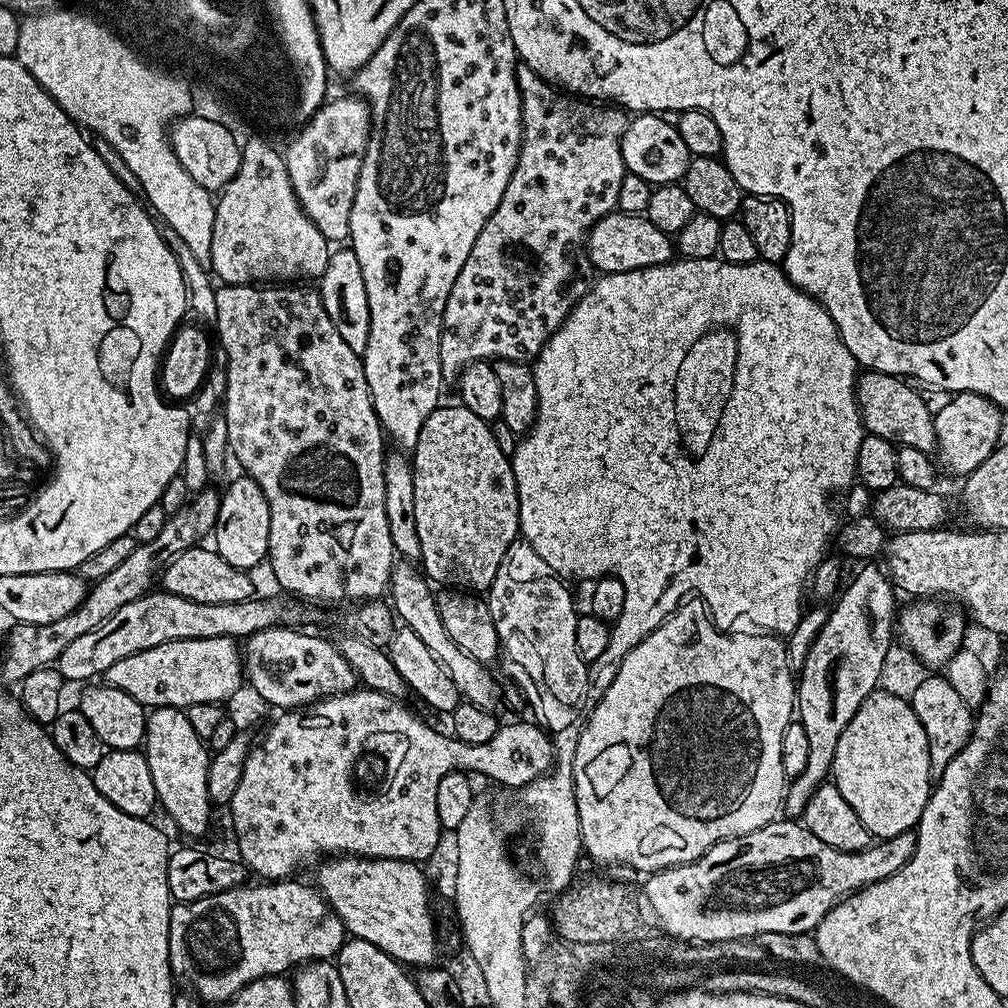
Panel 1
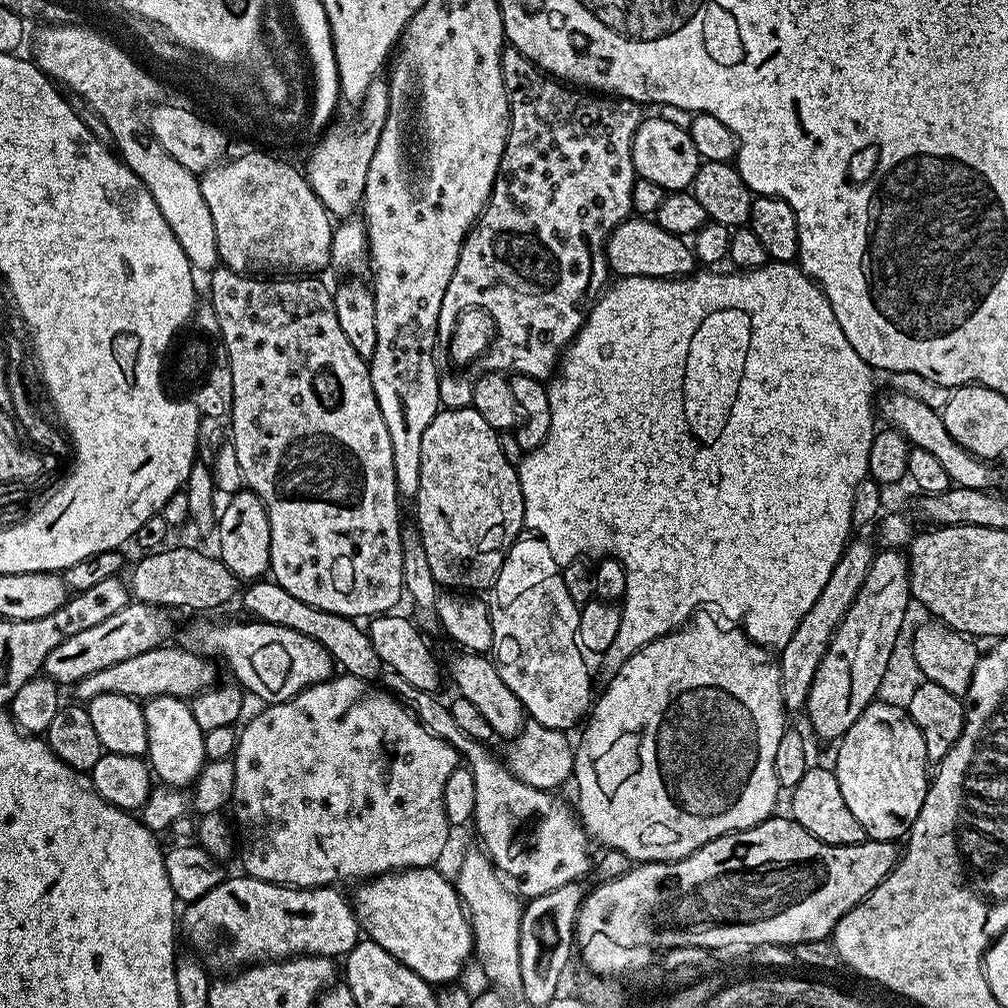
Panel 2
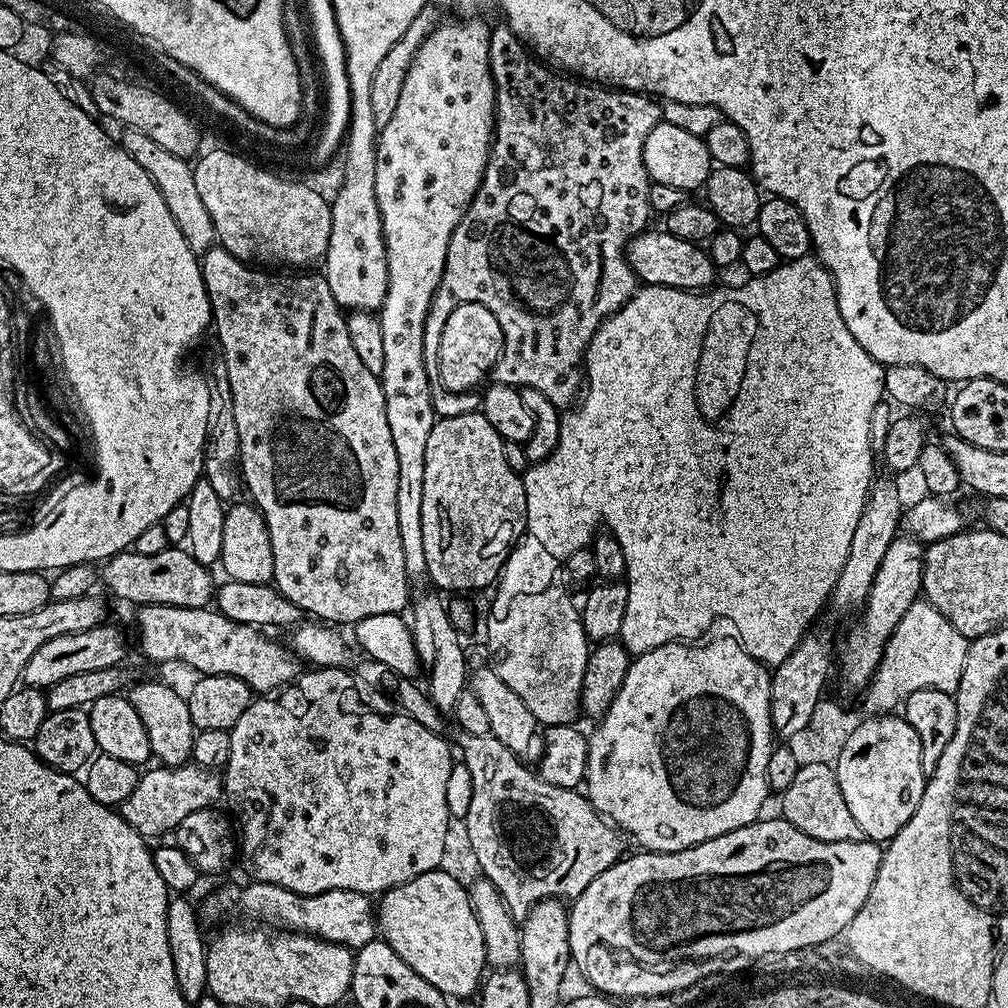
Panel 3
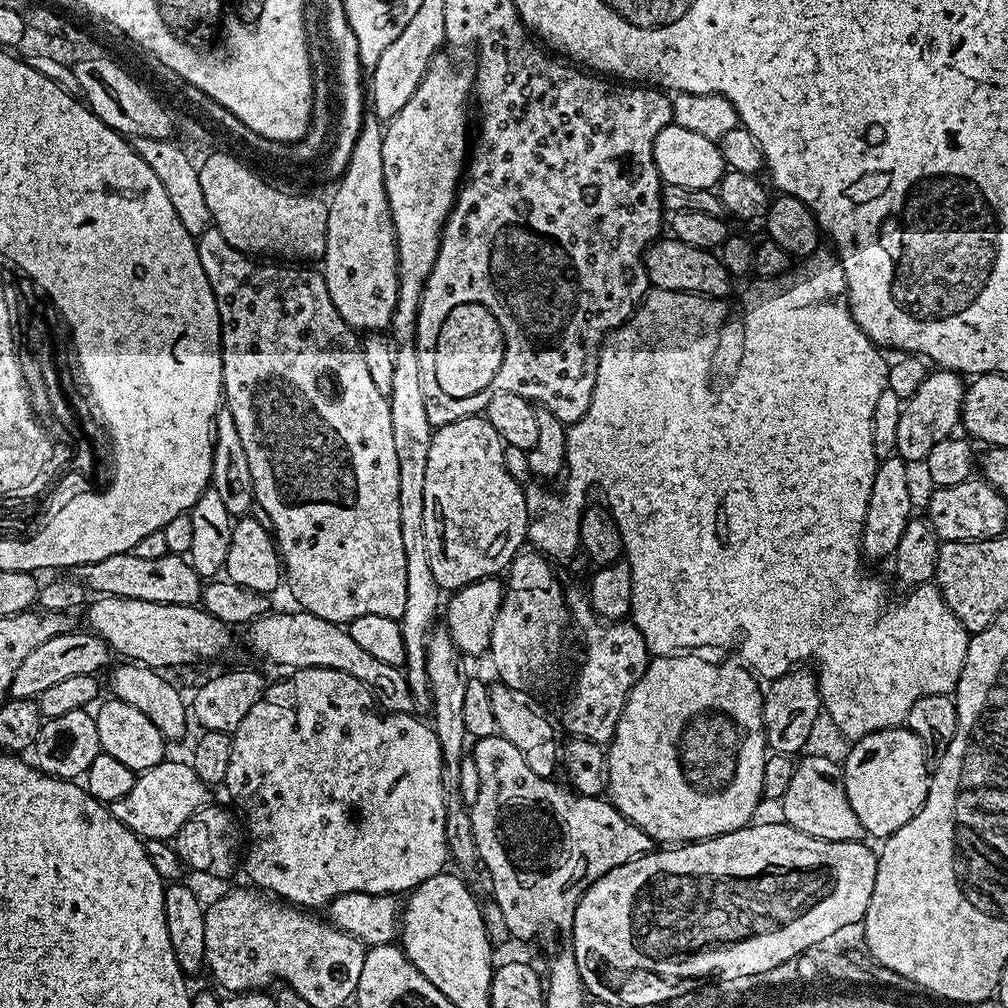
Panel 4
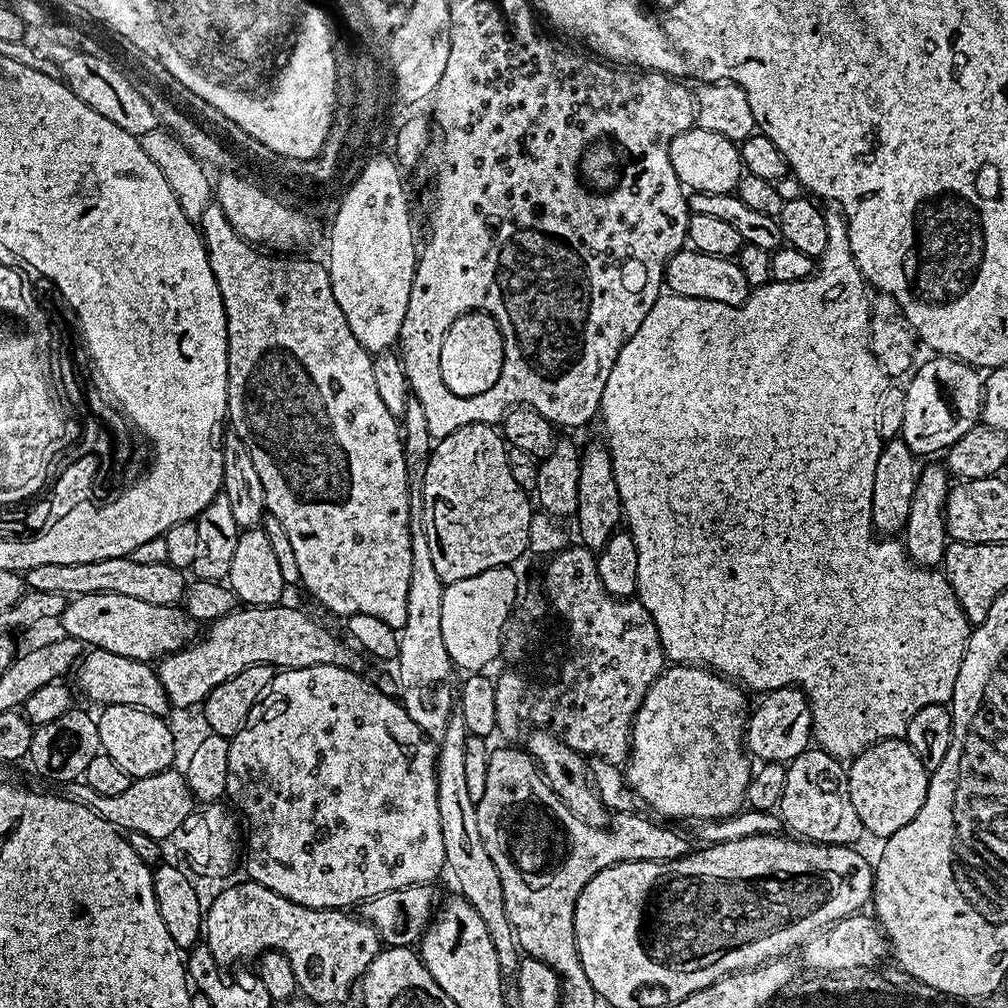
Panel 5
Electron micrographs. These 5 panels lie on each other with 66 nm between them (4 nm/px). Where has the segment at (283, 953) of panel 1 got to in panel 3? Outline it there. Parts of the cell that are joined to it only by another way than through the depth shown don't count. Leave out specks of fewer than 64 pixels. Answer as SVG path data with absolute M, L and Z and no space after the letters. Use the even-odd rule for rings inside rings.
M248 882L245 888L232 884L229 888L218 889L213 896L208 897L204 902L204 908L202 904L202 912L205 917L208 915L212 920L218 919L219 916L245 916L248 919L245 921L248 922L259 922L261 925L271 926L277 930L304 932L307 936L317 936L335 944L344 944L353 950L366 946L378 936L378 912L374 907L373 897L354 890L326 890L322 894L299 896L297 892L291 892L273 884Z

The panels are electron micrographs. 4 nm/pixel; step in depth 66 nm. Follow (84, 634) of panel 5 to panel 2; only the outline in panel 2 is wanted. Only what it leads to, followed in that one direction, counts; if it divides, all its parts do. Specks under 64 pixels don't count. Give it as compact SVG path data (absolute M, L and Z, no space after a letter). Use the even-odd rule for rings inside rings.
M255 618L247 622L249 624L192 624L181 634L179 647L209 658L221 656L236 675L233 676L235 683L249 693L252 691L265 705L286 702L302 690L332 679L332 655L314 642L314 638Z

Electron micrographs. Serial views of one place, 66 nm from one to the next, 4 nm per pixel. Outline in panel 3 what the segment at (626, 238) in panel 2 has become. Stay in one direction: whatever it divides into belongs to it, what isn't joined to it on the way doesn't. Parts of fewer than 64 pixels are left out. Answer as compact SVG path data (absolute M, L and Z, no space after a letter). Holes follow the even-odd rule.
M645 230L628 243L628 265L634 270L637 281L645 285L657 284L667 288L704 290L713 283L718 269L701 245L678 238L663 230Z

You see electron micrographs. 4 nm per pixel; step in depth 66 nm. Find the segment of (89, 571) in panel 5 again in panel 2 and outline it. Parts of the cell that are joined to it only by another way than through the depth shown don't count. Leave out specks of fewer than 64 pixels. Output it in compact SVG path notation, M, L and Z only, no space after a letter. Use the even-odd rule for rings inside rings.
M167 548L141 555L144 557L133 566L132 577L127 577L131 595L139 603L159 604L169 610L193 608L204 612L207 608L220 608L230 603L235 596L237 599L241 581L225 566L223 559L207 556L196 548Z

